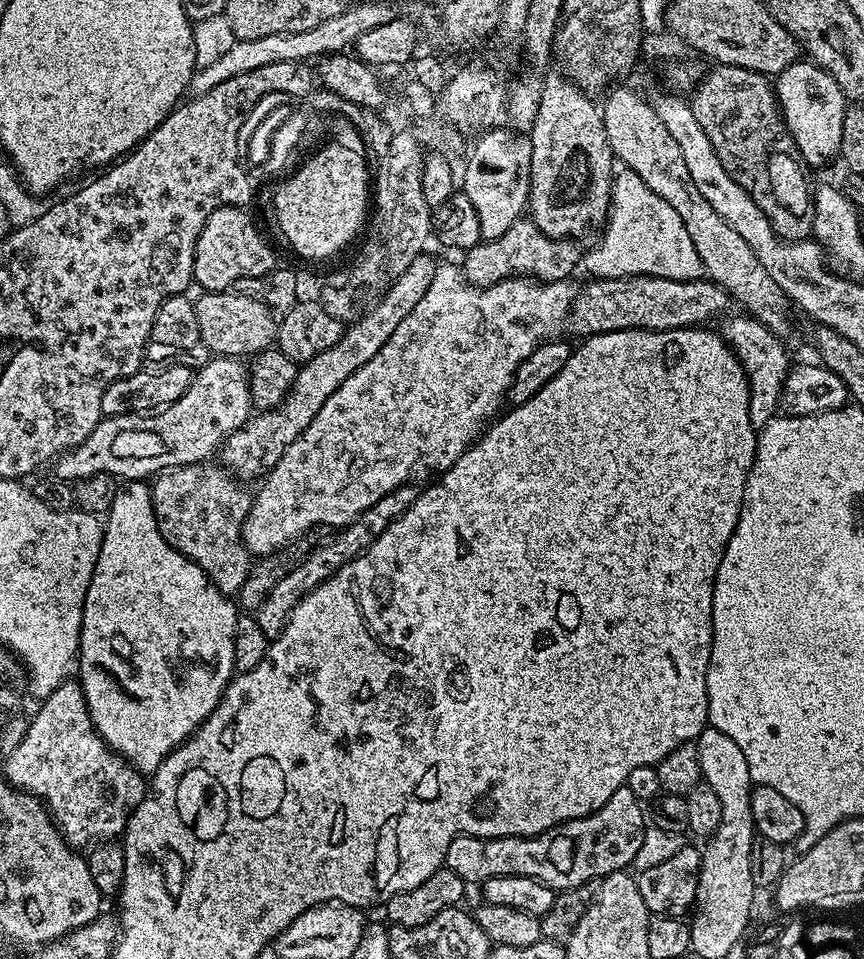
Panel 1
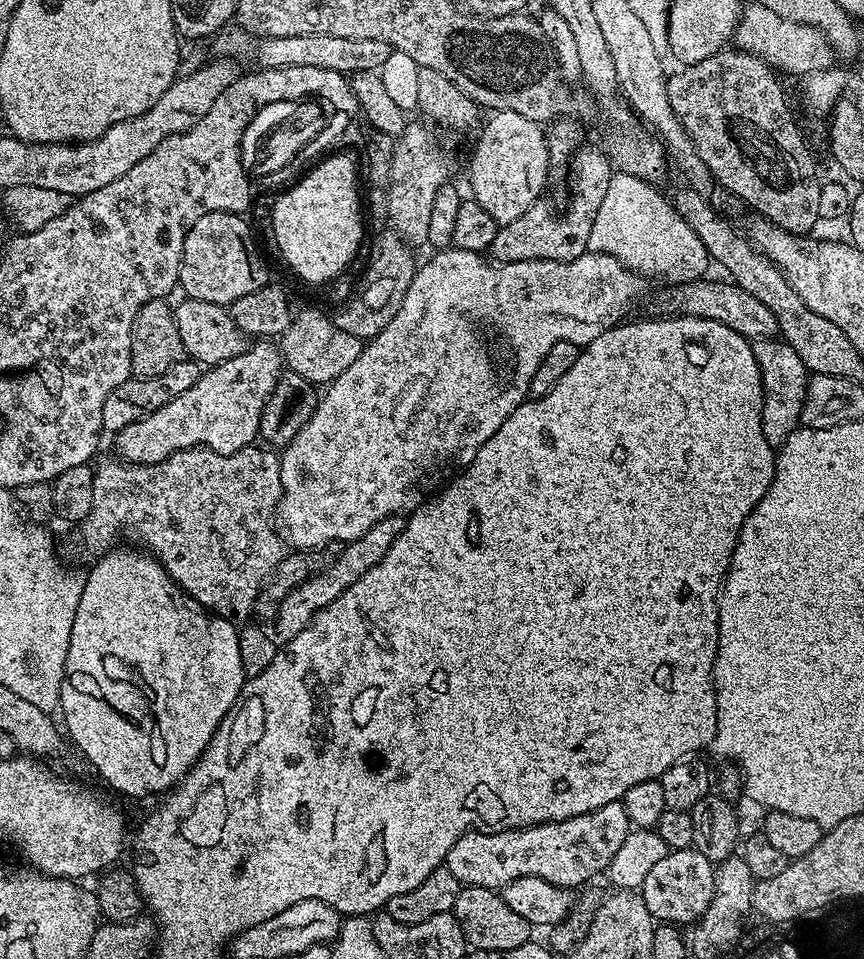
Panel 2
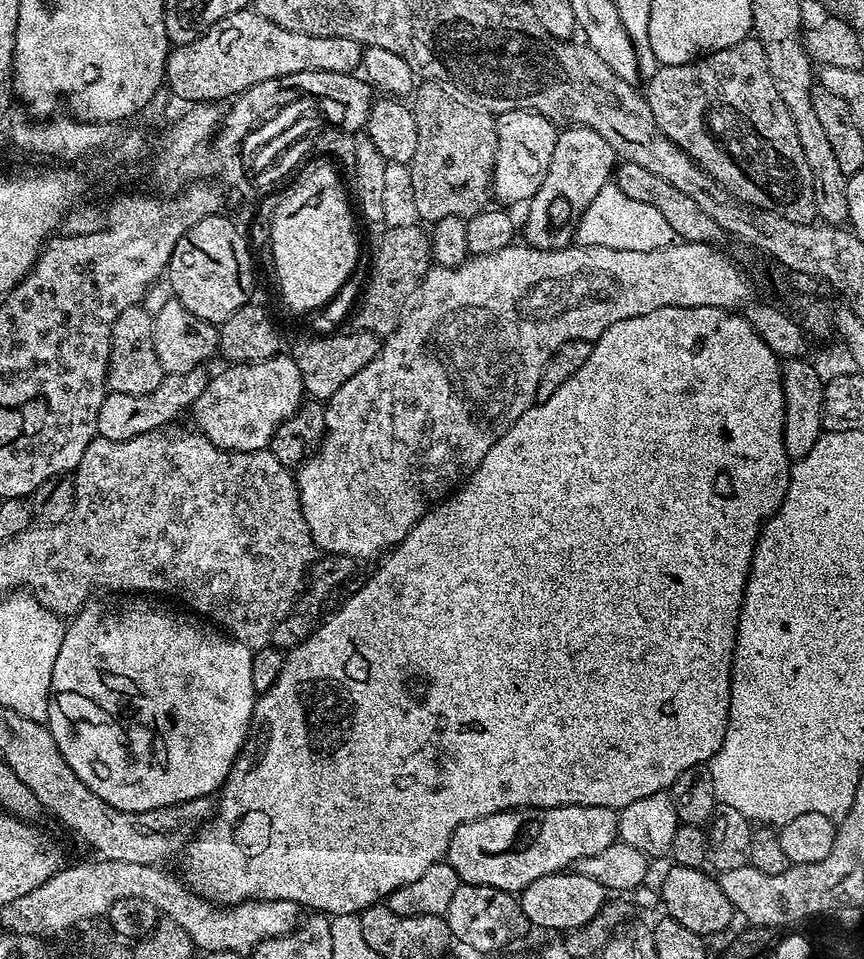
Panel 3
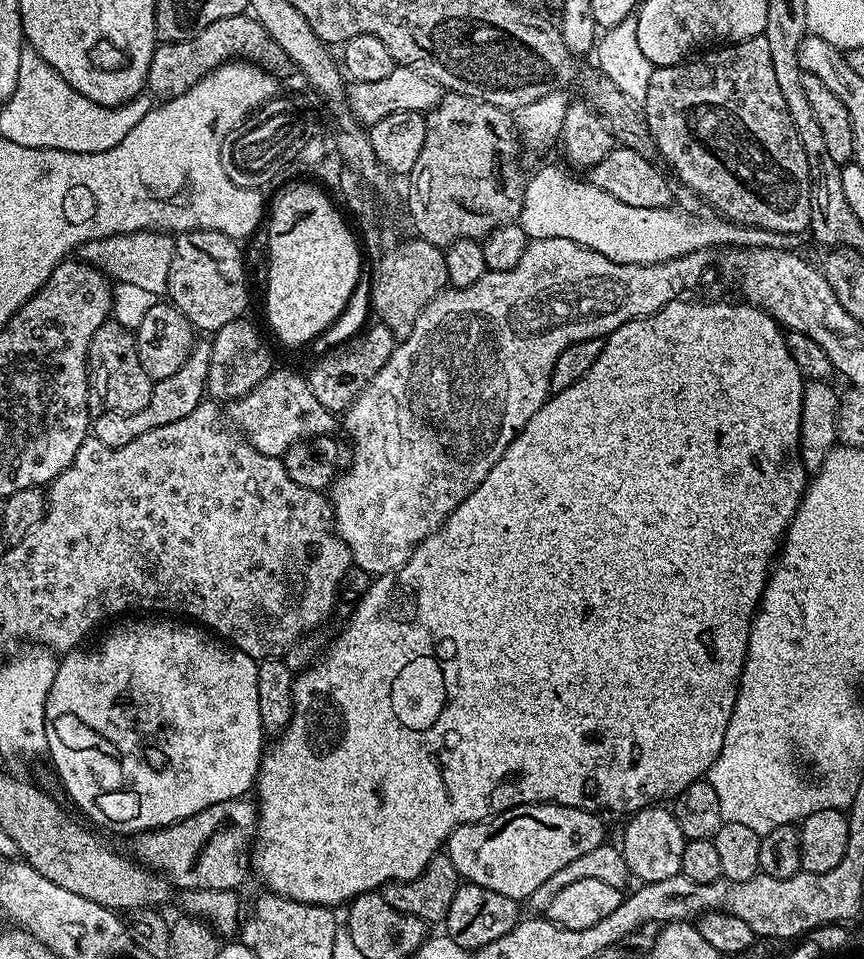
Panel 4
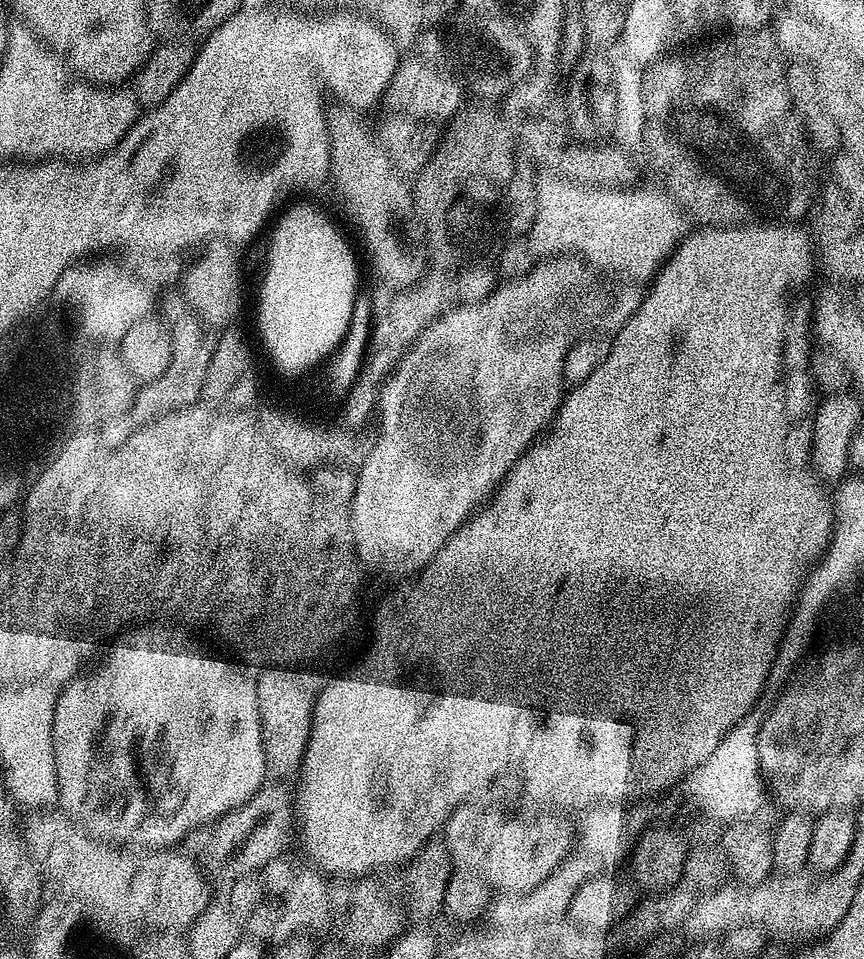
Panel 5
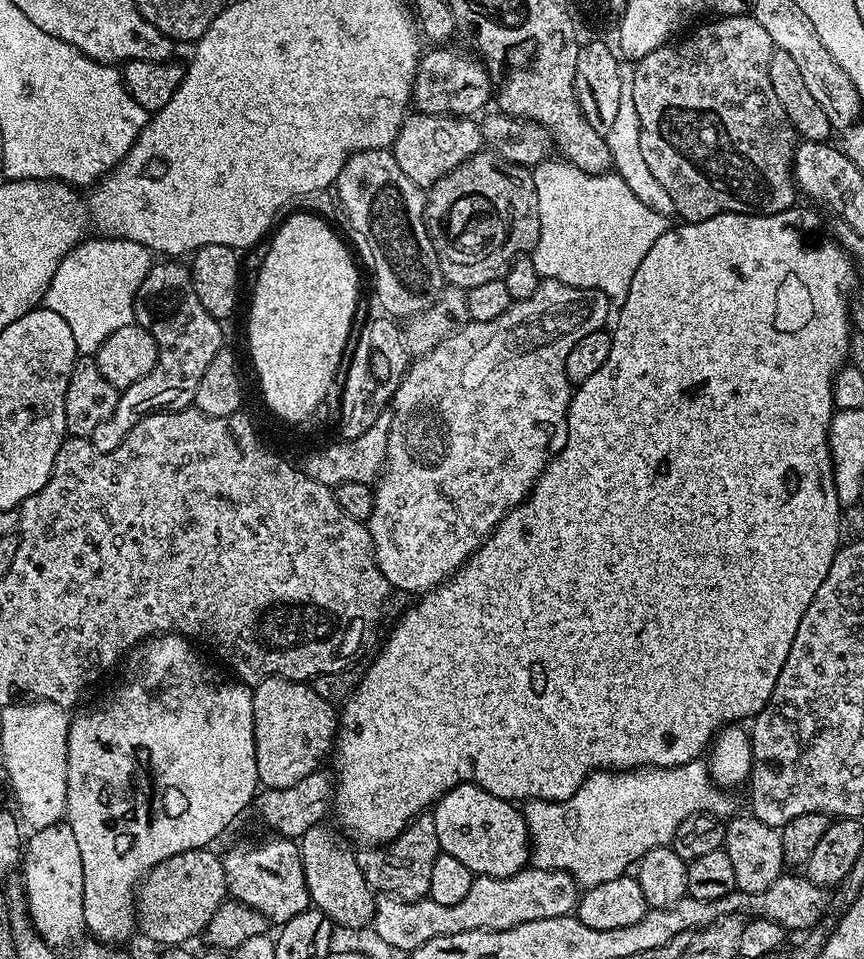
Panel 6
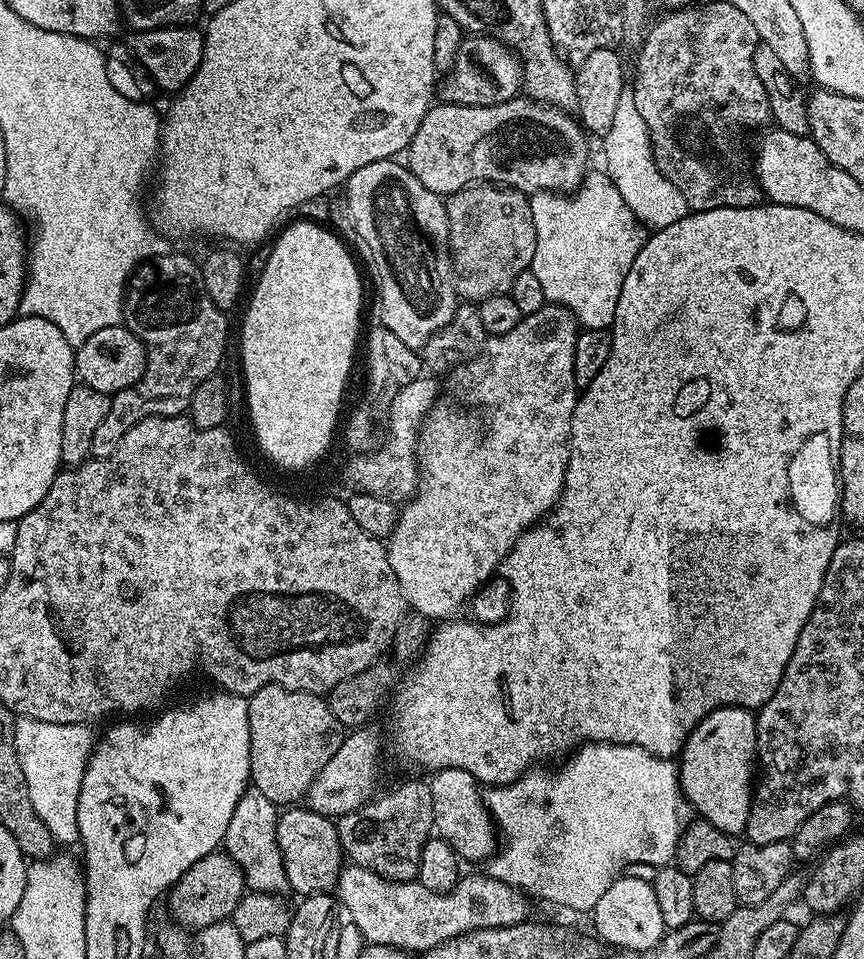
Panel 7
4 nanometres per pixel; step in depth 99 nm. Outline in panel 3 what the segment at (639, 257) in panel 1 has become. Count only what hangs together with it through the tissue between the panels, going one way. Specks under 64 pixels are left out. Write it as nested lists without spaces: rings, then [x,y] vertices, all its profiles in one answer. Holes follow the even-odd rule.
[[[609,182],[605,188],[598,190],[598,198],[582,214],[576,225],[575,239],[580,244],[597,244],[614,250],[658,250],[673,243],[674,235],[668,222],[653,205],[636,202]]]

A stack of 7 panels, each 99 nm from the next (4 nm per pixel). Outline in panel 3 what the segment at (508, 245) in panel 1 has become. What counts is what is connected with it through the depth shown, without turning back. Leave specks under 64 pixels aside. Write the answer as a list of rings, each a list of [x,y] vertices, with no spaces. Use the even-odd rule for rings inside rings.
[[[579,126],[561,127],[557,134],[557,141],[554,145],[554,154],[551,155],[549,169],[542,179],[542,184],[537,193],[532,196],[526,204],[528,209],[528,221],[522,224],[522,240],[531,248],[545,248],[554,250],[555,248],[567,248],[573,243],[576,234],[576,225],[579,224],[582,214],[598,198],[598,190],[602,190],[613,179],[618,167],[618,157],[614,146],[589,128]]]

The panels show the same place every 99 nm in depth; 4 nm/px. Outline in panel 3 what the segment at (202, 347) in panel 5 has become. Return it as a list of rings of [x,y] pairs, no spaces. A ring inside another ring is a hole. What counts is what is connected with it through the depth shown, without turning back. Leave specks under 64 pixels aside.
[[[201,366],[183,372],[177,376],[165,375],[162,382],[158,382],[158,390],[150,394],[118,394],[108,392],[102,402],[102,407],[98,409],[98,426],[96,435],[122,442],[135,436],[141,436],[147,432],[159,432],[169,427],[171,420],[176,420],[180,415],[187,413],[202,398],[210,379],[210,372],[207,367]]]

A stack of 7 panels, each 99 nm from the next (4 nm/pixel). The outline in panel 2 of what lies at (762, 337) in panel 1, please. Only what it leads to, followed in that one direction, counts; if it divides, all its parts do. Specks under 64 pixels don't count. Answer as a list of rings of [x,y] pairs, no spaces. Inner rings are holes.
[[[784,339],[757,340],[753,343],[754,358],[758,358],[758,370],[762,374],[764,401],[762,402],[762,434],[766,442],[779,446],[790,438],[790,434],[801,427],[800,415],[808,389],[810,373],[797,351]]]

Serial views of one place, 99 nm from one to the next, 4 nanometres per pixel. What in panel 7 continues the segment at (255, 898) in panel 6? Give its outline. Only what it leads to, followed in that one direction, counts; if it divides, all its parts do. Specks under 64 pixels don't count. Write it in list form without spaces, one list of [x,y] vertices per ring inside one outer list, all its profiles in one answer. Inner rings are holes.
[[[249,787],[238,798],[238,804],[234,806],[234,812],[230,814],[230,824],[226,826],[226,834],[222,845],[223,851],[227,852],[230,858],[234,858],[234,862],[242,870],[245,885],[253,892],[284,894],[289,891],[286,870],[282,866],[282,854],[278,850],[278,842],[276,841],[277,815],[277,805],[272,804],[270,798],[266,798],[266,794],[262,794],[257,788]]]

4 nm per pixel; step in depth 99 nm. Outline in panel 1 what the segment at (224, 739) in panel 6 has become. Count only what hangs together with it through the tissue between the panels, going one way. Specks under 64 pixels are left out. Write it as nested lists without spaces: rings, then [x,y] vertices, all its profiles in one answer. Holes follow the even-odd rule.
[[[128,482],[123,485],[117,491],[114,502],[110,506],[110,510],[106,514],[106,523],[104,524],[104,537],[102,538],[102,550],[98,550],[98,562],[94,566],[94,574],[90,578],[90,586],[86,590],[86,602],[84,603],[84,609],[82,610],[82,626],[80,627],[80,650],[78,653],[78,668],[80,664],[80,676],[78,675],[78,683],[80,689],[84,691],[84,697],[88,703],[88,713],[92,719],[92,724],[96,727],[96,732],[107,742],[109,748],[112,751],[117,752],[119,756],[123,756],[129,764],[133,764],[134,767],[142,773],[151,774],[155,772],[158,766],[162,766],[162,762],[166,757],[170,755],[175,748],[183,740],[187,740],[188,737],[192,736],[198,730],[198,726],[202,726],[202,722],[207,716],[212,713],[214,706],[218,706],[218,702],[224,696],[226,686],[232,681],[234,675],[234,626],[238,619],[238,611],[234,605],[233,597],[223,596],[220,591],[212,585],[210,578],[200,569],[194,561],[190,558],[183,556],[178,550],[174,550],[174,546],[170,546],[170,542],[166,542],[166,538],[162,538],[162,530],[158,530],[158,518],[154,514],[154,506],[152,505],[152,494],[149,485],[144,482]]]

